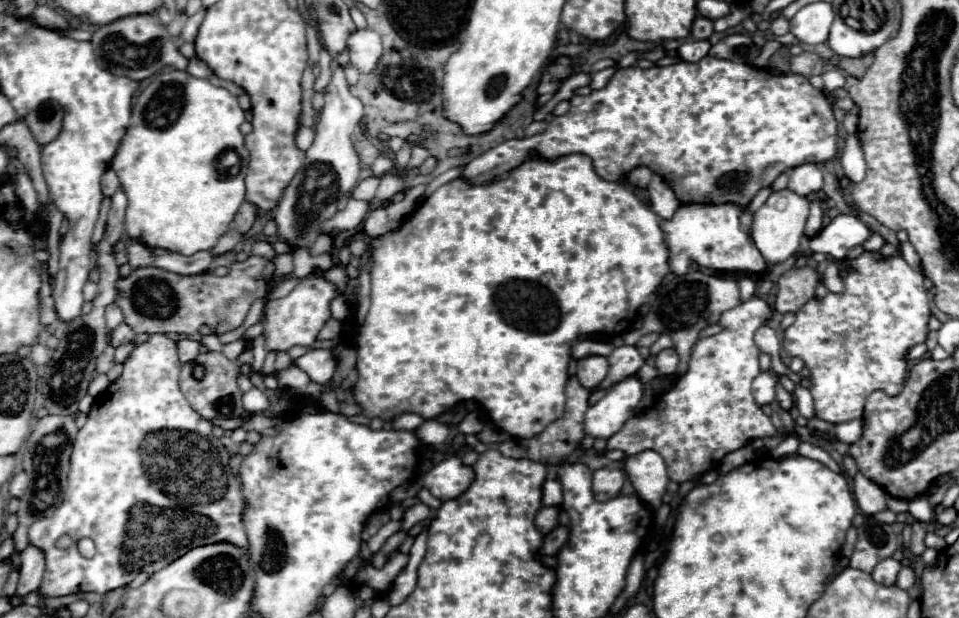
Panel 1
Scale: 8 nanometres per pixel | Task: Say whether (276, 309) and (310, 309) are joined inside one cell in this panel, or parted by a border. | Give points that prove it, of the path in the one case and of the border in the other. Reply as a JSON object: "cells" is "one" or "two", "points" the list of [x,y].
{"cells":"one","points":[[298,299],[305,311]]}

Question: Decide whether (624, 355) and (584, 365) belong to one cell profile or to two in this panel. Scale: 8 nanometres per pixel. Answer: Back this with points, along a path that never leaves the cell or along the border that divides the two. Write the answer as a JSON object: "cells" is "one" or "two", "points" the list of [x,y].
{"cells":"two","points":[[600,388],[601,384],[603,383],[603,380],[605,380],[605,378],[607,378],[607,376],[609,375],[609,363],[607,357]]}

